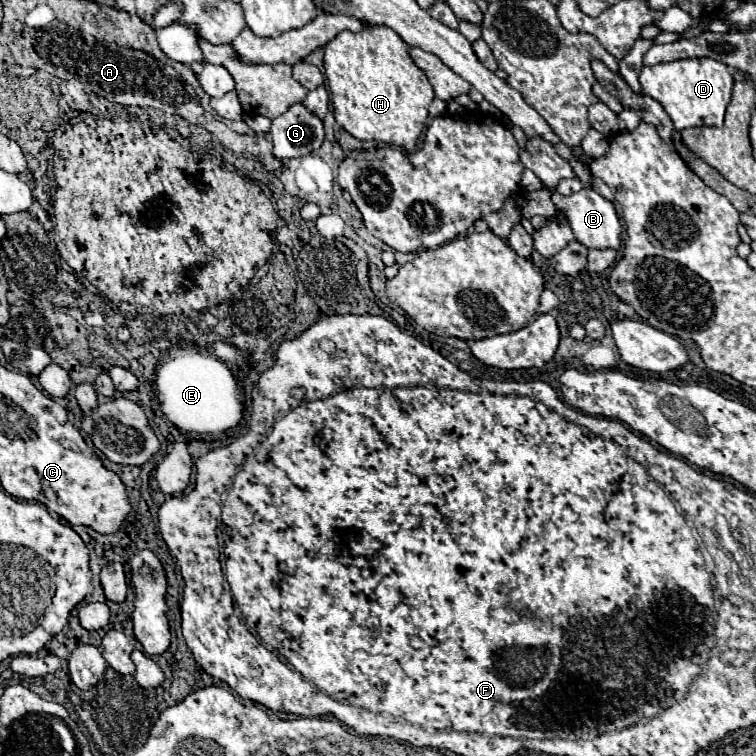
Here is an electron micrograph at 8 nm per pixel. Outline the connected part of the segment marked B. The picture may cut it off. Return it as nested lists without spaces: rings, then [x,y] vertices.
[[[580,189],[578,193],[572,193],[568,197],[560,195],[558,191],[552,193],[552,201],[556,209],[564,211],[570,223],[570,229],[574,231],[574,237],[578,243],[582,243],[588,249],[618,249],[622,243],[622,225],[616,215],[614,205],[604,199],[594,189]]]

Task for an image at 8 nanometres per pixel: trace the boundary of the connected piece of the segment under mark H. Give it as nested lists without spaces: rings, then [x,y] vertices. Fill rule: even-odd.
[[[370,25],[358,33],[346,29],[324,45],[324,73],[332,93],[334,117],[338,125],[342,125],[350,135],[364,141],[398,145],[406,151],[412,151],[416,147],[416,141],[428,121],[428,105],[434,99],[434,91],[424,71],[412,61],[408,51],[410,49],[402,41],[402,37],[384,25]]]

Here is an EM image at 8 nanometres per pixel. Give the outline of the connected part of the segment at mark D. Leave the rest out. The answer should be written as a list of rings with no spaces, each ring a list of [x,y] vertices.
[[[708,57],[682,59],[682,61],[644,67],[640,73],[640,83],[644,93],[664,107],[676,131],[700,125],[720,127],[724,123],[724,111],[730,103],[734,87],[734,79],[728,67]]]

